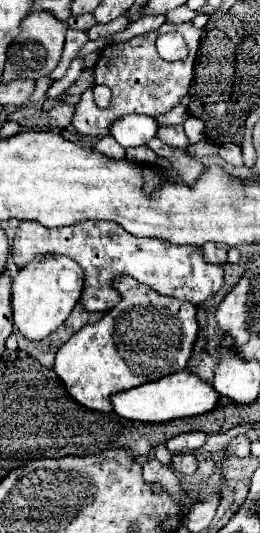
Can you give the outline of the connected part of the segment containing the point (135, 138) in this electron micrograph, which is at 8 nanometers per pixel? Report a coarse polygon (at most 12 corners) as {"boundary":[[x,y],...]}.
{"boundary":[[130,114],[110,128],[122,148],[144,146],[160,124],[152,116]]}

